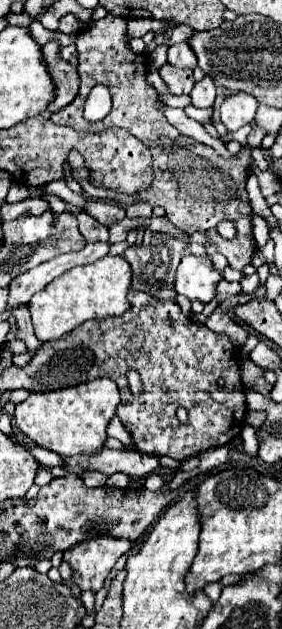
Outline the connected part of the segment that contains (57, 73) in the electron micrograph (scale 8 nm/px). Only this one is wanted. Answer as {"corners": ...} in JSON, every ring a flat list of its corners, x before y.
{"corners":[[55,41,43,47,43,57,47,61,47,69,55,85,55,97,53,97,55,101,51,101,51,105,47,107,49,111,57,111,65,103,71,103,71,99,75,99,75,93,79,89,79,75,69,63,65,63,59,57,59,49,61,47]]}

